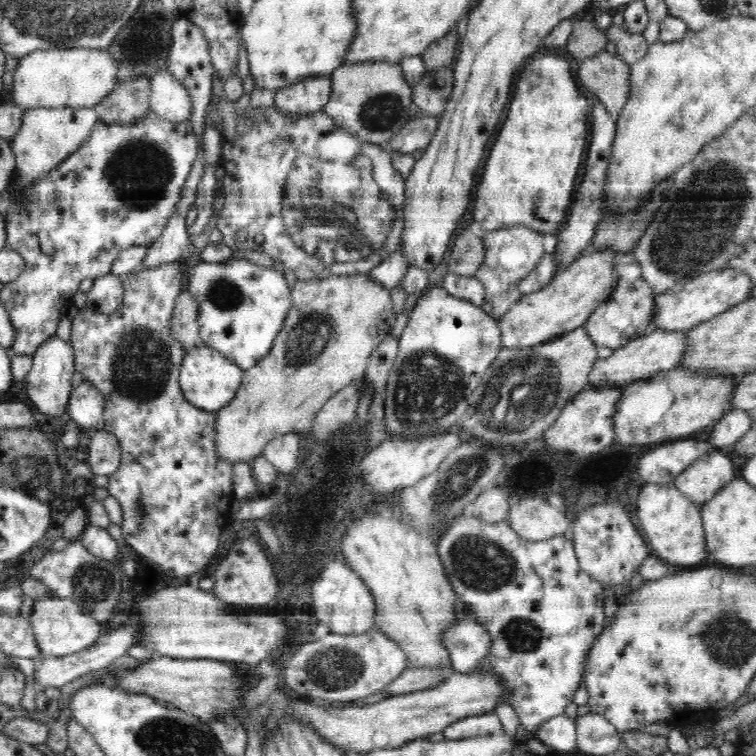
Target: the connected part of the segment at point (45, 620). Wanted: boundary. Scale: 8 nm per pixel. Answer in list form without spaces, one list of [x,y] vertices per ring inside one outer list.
[[[52,594],[34,600],[30,623],[42,656],[63,657],[78,653],[79,650],[94,644],[104,632],[102,625],[90,614],[84,613],[80,605]]]

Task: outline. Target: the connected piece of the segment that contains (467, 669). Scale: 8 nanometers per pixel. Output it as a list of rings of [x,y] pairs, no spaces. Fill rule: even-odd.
[[[458,619],[444,630],[443,645],[455,673],[466,674],[480,669],[482,659],[490,652],[491,638],[480,623]]]

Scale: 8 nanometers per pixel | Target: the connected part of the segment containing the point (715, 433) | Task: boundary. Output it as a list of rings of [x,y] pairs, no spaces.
[[[730,409],[713,425],[710,443],[716,450],[731,453],[732,446],[738,442],[752,426],[750,412],[742,409]]]

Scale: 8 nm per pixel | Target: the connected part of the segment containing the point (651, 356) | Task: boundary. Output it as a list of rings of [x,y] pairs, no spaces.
[[[652,329],[642,338],[636,338],[620,348],[614,349],[611,356],[598,359],[590,372],[588,385],[592,387],[624,387],[629,382],[648,380],[654,376],[663,375],[663,372],[672,370],[680,364],[680,358],[688,343],[687,332],[667,332],[664,329]]]

